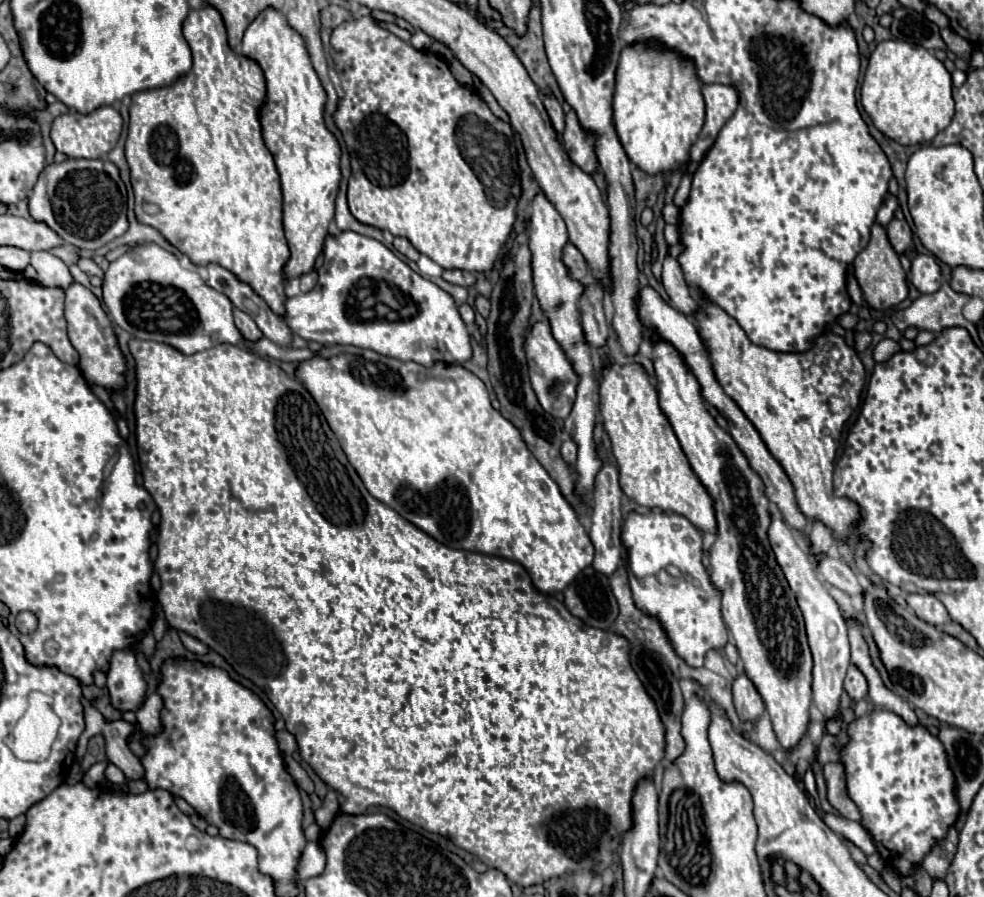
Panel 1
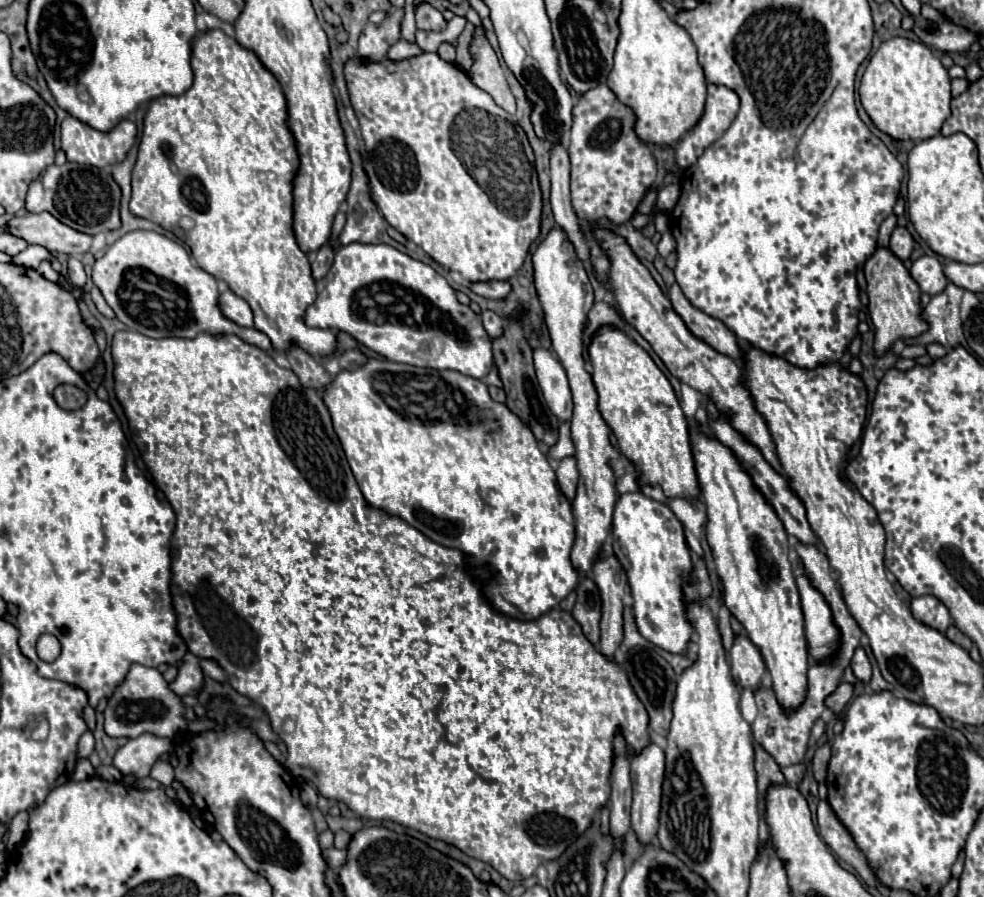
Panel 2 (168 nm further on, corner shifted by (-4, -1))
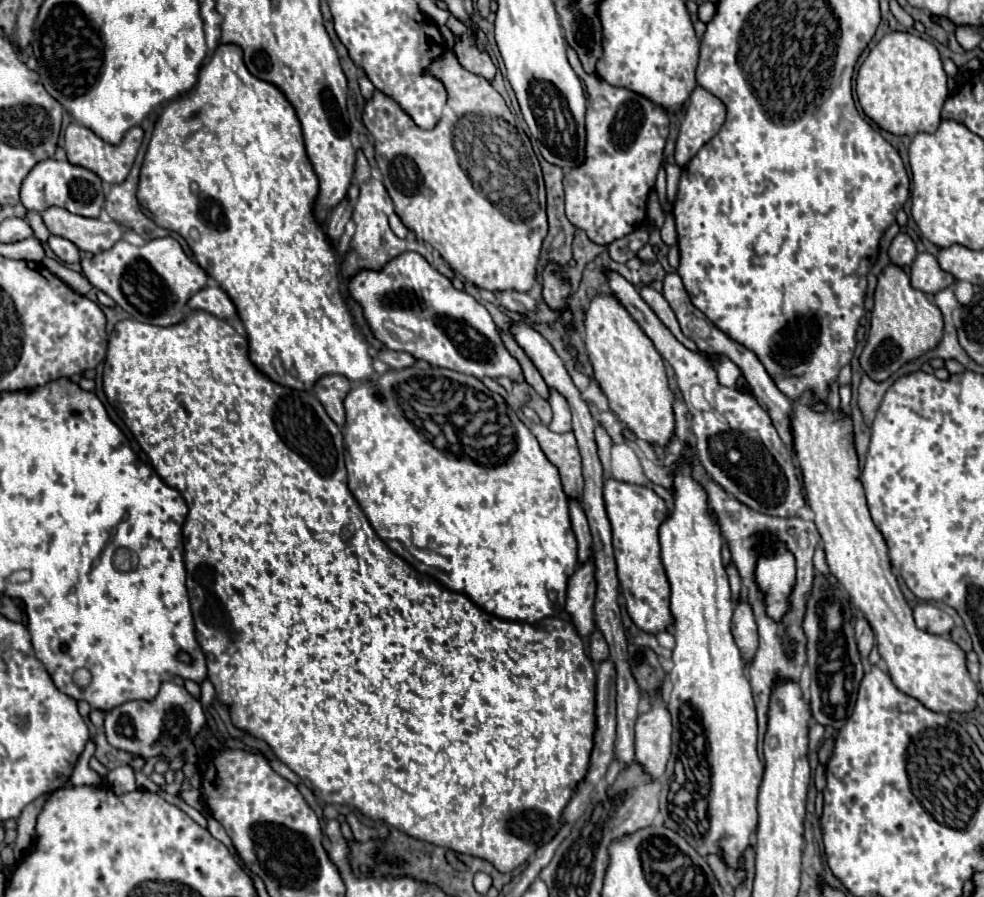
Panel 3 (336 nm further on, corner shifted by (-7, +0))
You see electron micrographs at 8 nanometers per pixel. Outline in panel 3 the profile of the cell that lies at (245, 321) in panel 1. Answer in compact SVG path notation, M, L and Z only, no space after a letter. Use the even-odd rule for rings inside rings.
M210 285L210 287L202 289L200 293L196 293L188 301L188 305L192 309L200 309L200 311L212 313L212 315L216 315L220 319L238 319L236 305L232 303L228 293L220 285Z

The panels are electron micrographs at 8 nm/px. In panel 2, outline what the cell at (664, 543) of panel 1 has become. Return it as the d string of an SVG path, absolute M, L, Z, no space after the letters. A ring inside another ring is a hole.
M641 492L621 494L613 512L613 554L627 574L633 596L633 614L641 636L667 652L683 654L693 628L685 618L681 590L693 564L677 516L667 504L647 498Z

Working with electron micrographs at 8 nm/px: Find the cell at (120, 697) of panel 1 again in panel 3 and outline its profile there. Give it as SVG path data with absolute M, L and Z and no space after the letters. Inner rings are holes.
M164 681L164 685L160 685L160 693L152 701L126 701L124 705L110 709L106 713L104 733L112 747L124 749L132 755L140 755L144 759L150 759L154 755L164 755L164 759L170 761L170 769L178 771L184 763L180 759L182 751L188 763L200 761L202 753L194 747L192 739L198 735L204 723L206 715L202 703L196 697L192 697L184 687L172 681Z

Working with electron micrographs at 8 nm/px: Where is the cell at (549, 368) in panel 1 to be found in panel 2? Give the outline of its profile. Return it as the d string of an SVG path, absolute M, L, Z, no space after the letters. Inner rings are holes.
M535 348L533 364L535 364L537 380L547 400L549 410L561 422L569 422L573 416L573 400L571 400L571 388L567 382L567 374L561 362L547 348Z

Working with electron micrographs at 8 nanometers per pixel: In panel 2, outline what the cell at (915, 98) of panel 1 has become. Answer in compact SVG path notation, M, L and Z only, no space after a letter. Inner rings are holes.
M897 36L885 40L871 56L861 78L859 98L881 132L895 140L925 140L937 136L949 118L951 78L925 44Z

